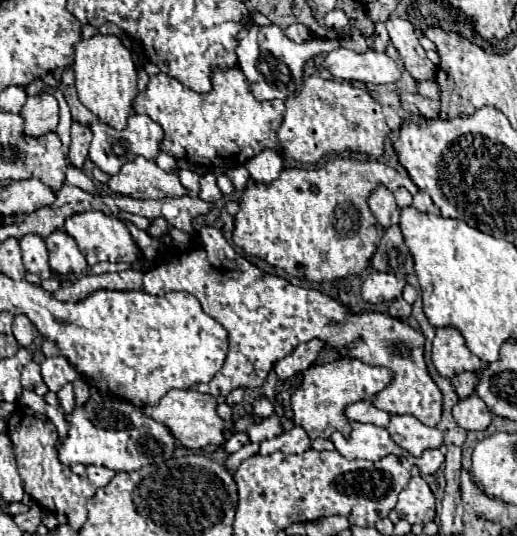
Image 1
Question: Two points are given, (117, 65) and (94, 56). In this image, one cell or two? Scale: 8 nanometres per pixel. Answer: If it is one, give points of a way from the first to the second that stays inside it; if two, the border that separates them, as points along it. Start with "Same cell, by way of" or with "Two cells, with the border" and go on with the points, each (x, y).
Same cell, by way of (99, 69)

